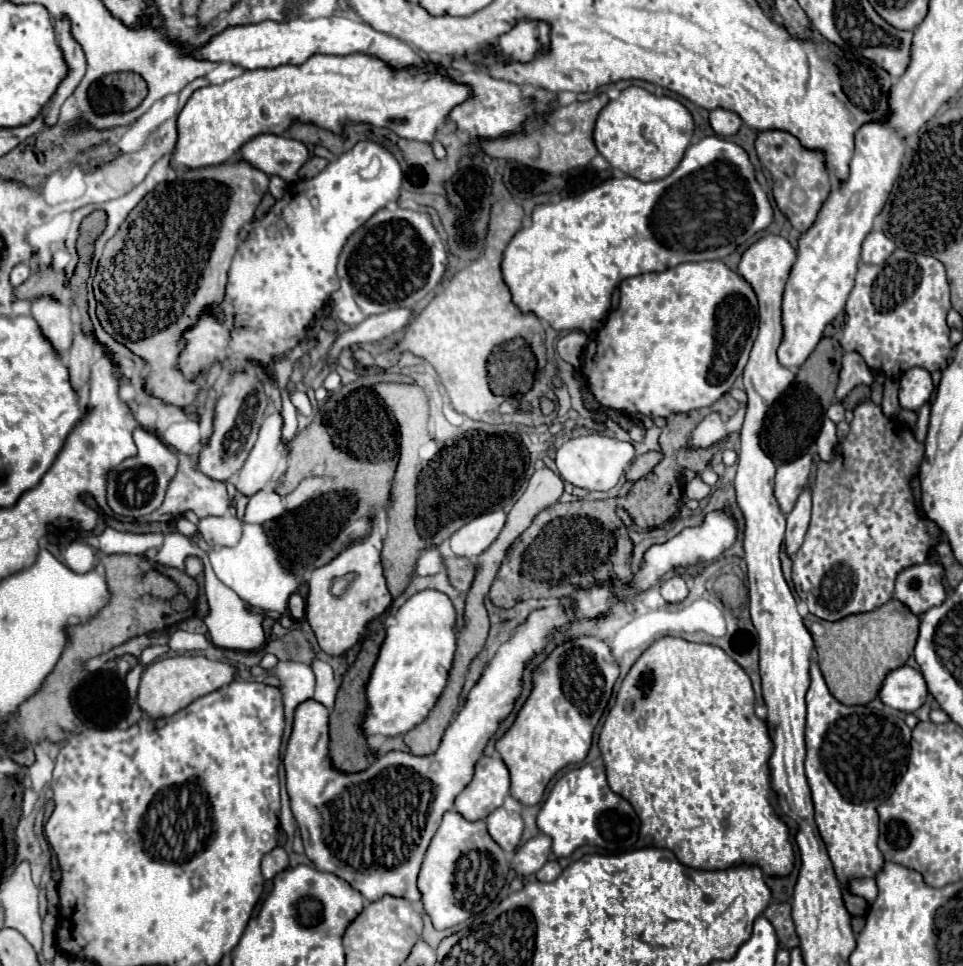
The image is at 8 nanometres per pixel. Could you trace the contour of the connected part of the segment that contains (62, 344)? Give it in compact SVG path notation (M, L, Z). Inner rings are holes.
M38 296L32 300L32 316L56 352L64 354L72 344L70 306L52 296Z

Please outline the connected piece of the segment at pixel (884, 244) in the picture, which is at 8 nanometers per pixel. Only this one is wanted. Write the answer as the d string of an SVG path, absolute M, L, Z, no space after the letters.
M870 232L862 244L862 262L880 264L894 252L894 248L894 242L886 238L882 232Z

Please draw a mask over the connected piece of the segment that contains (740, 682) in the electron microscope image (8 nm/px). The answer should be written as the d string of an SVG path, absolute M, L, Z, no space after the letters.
M664 636L664 638L656 640L634 662L634 666L626 674L626 678L618 690L616 704L608 712L606 722L602 726L598 746L600 746L602 758L604 758L610 788L634 806L634 810L642 822L640 840L644 846L668 848L678 856L678 860L684 866L700 868L700 870L724 870L724 868L738 866L738 864L752 864L752 866L762 868L762 872L766 876L788 876L792 872L794 846L790 842L790 830L776 816L776 810L772 804L774 792L770 786L770 766L768 766L768 758L772 754L772 738L768 734L766 722L754 714L754 688L752 688L748 674L722 648L710 646L710 644L694 644L694 642L688 642L684 638L674 638L674 636Z

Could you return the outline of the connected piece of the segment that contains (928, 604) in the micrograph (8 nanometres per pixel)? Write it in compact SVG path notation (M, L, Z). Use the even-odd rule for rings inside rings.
M926 562L920 566L910 566L896 576L894 598L912 610L912 614L924 614L928 608L940 606L946 600L942 576L942 564Z

